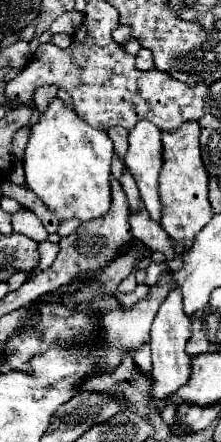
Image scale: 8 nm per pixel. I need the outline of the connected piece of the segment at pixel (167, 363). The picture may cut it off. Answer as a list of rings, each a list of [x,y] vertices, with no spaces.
[[[173,289],[161,303],[159,313],[151,325],[151,357],[153,357],[151,397],[169,399],[191,377],[191,357],[185,353],[185,345],[189,339],[191,339],[191,319],[187,319],[187,315],[183,313],[181,291]]]

